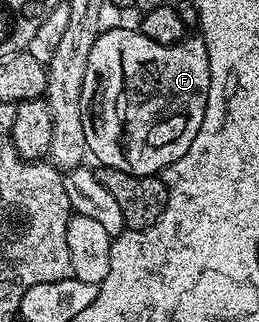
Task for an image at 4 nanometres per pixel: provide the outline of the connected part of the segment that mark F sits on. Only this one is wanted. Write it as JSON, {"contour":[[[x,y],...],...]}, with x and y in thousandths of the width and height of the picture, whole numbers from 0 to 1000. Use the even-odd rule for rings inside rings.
{"contour":[[[421,90],[375,106],[367,140],[351,146],[351,165],[336,171],[336,220],[320,233],[320,283],[313,286],[313,351],[328,360],[328,416],[336,419],[332,466],[375,497],[375,506],[409,512],[459,531],[490,531],[506,543],[583,550],[618,540],[660,506],[707,494],[722,481],[722,457],[753,432],[753,419],[776,404],[784,357],[799,332],[799,295],[815,258],[815,220],[807,217],[807,174],[788,124],[761,109],[718,112],[695,140],[641,140],[633,146],[568,146],[560,112],[537,96],[494,102],[483,90]]]}

